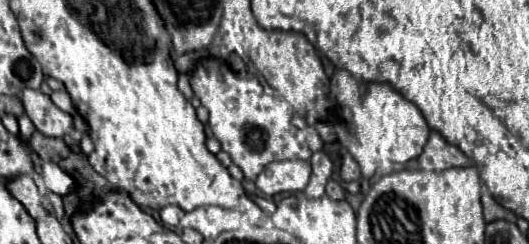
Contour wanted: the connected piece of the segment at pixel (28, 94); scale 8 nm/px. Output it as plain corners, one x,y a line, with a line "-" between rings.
23,89
23,107
25,113
29,115
29,119
33,121
33,125
37,127
39,133
47,135
47,137
63,137
65,129
63,129
63,111
59,107
53,105
49,95
43,95
35,89

